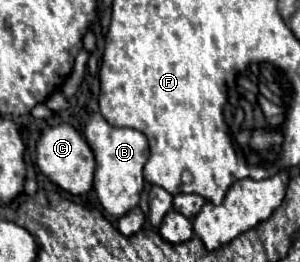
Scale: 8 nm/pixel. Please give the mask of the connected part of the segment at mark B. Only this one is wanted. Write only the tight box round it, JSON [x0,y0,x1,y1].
[84,113,150,217]

